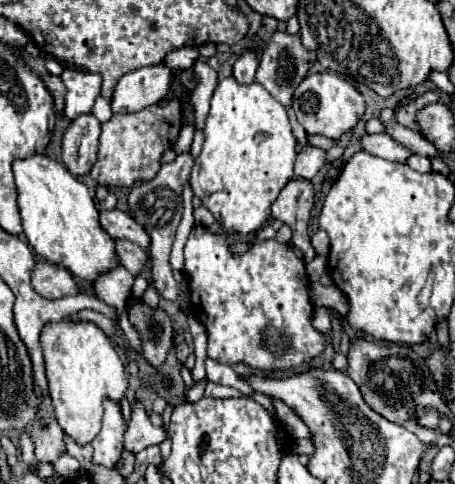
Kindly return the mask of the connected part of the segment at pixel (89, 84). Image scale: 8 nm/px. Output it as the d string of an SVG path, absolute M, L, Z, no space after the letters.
M65 68L61 74L65 84L65 108L63 114L73 120L79 114L89 114L95 98L101 92L101 76L91 72L79 72L73 68Z

